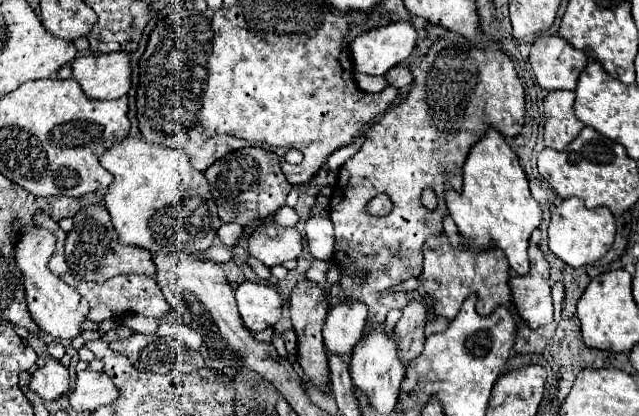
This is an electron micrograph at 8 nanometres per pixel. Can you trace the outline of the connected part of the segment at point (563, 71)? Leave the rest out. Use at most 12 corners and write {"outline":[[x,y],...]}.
{"outline":[[541,35],[529,51],[539,85],[575,89],[587,55],[559,35]]}

